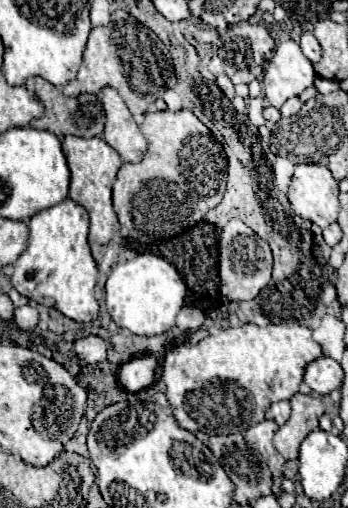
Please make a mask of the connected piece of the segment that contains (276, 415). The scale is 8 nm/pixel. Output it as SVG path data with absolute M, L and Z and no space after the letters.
M276 402L266 410L266 420L274 420L276 424L284 424L290 416L290 404L288 402Z

